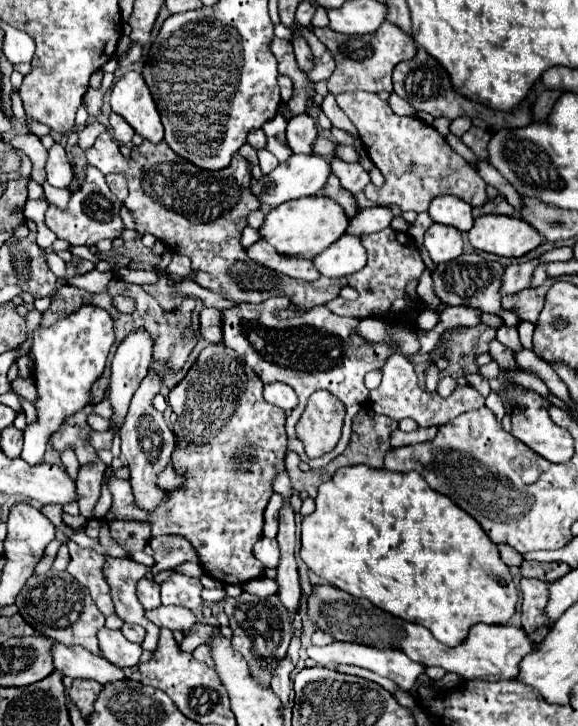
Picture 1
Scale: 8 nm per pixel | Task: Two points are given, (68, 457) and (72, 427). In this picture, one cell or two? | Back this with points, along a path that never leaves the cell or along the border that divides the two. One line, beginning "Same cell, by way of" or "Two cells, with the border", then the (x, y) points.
Two cells, with the border (57, 454), (68, 447), (73, 447), (79, 464), (82, 466)

